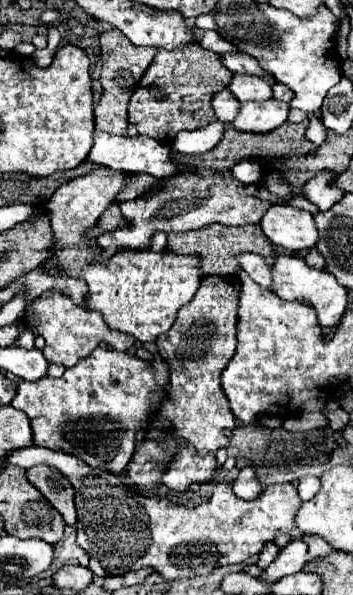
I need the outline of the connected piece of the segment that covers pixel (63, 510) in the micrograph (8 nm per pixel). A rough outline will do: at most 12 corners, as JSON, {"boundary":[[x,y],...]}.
{"boundary":[[39,465],[31,485],[53,503],[67,525],[77,521],[75,491],[63,473]]}

